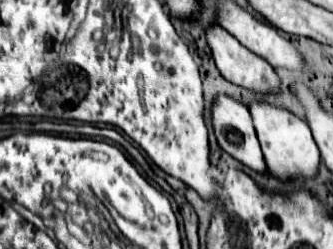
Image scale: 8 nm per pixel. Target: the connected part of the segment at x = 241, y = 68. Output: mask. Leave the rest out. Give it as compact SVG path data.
M215 25L215 27L207 29L207 41L209 41L209 47L213 51L213 59L217 63L217 69L221 71L221 75L227 81L231 81L239 87L251 89L255 93L265 93L265 95L281 93L281 81L279 81L275 69L265 59L261 59L259 55L255 55L247 47L243 47L235 37L231 37L231 33L227 33L225 29Z

